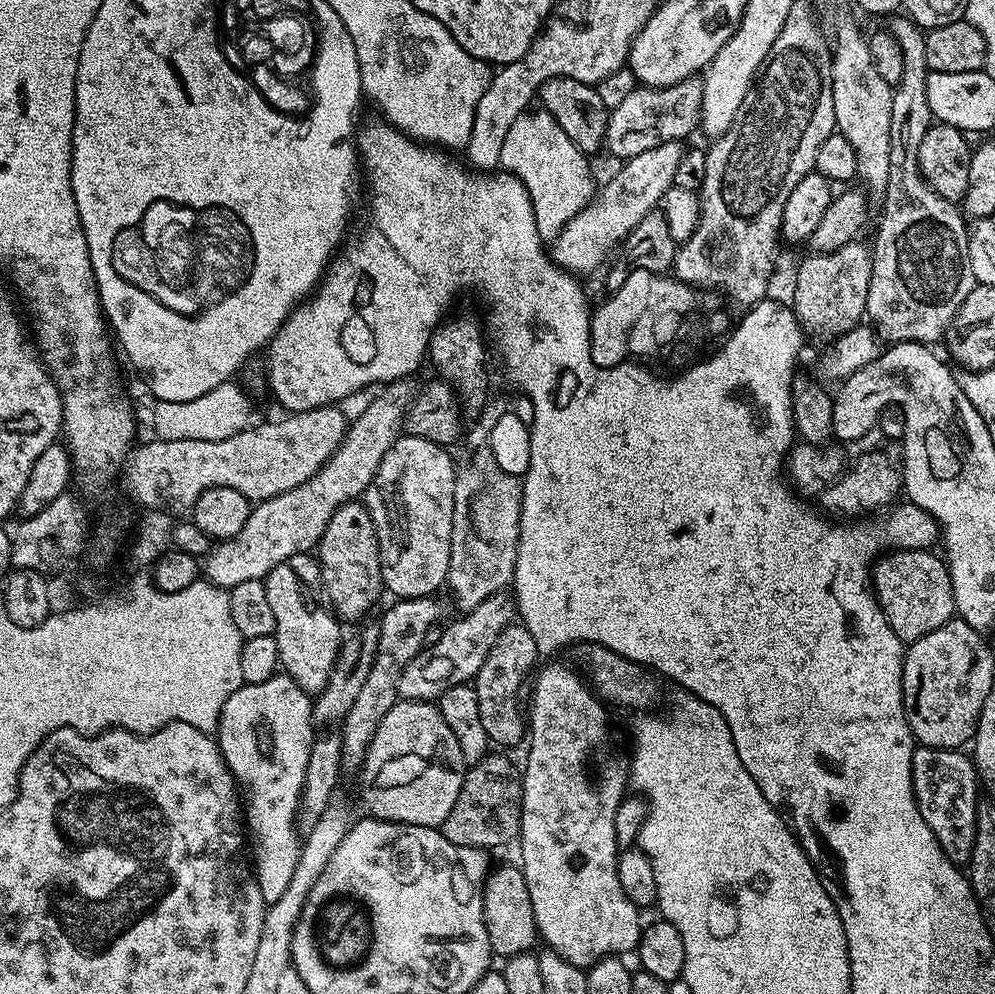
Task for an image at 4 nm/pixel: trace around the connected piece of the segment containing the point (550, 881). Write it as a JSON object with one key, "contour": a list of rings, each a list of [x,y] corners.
{"contour":[[[564,664],[542,668],[535,673],[532,709],[526,712],[529,756],[522,772],[519,863],[526,878],[526,890],[530,890],[539,939],[543,943],[545,940],[548,943],[545,945],[566,958],[566,962],[587,970],[605,956],[619,957],[624,954],[620,952],[631,948],[633,951],[640,942],[642,912],[626,898],[616,869],[616,815],[624,800],[624,786],[630,782],[630,760],[608,725],[605,701],[589,687],[585,677],[575,667],[567,668]]]}

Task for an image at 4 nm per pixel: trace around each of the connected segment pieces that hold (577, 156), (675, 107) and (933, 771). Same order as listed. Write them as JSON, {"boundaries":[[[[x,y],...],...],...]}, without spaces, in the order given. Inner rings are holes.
{"boundaries":[[[[529,110],[524,113],[524,115],[519,116],[518,119],[510,126],[510,131],[506,133],[506,138],[502,142],[502,154],[500,155],[499,167],[503,171],[510,172],[512,175],[516,176],[524,185],[526,190],[530,194],[532,199],[532,205],[534,206],[534,218],[536,219],[536,225],[540,231],[540,239],[545,242],[551,242],[556,239],[556,235],[560,233],[570,222],[570,218],[574,218],[576,215],[582,211],[591,202],[594,193],[597,191],[598,184],[597,181],[592,181],[592,172],[588,169],[589,157],[582,151],[578,146],[574,146],[574,142],[570,142],[570,138],[566,138],[566,133],[562,130],[562,126],[558,126],[558,122],[554,122],[554,118],[549,112],[543,110]]],[[[703,79],[683,80],[665,88],[633,87],[618,107],[608,113],[607,151],[619,158],[642,154],[642,150],[657,148],[671,140],[683,141],[692,131],[697,131],[702,110]]],[[[917,747],[912,756],[912,789],[918,797],[920,806],[920,817],[930,826],[934,838],[946,849],[948,857],[957,866],[969,863],[970,853],[973,851],[972,843],[976,837],[976,780],[978,784],[978,769],[971,759],[964,757],[963,751],[955,748],[926,748]]]]}

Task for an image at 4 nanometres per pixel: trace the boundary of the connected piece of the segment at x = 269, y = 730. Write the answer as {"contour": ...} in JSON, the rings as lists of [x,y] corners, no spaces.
{"contour":[[[277,674],[271,676],[270,678],[266,678],[266,682],[258,682],[257,684],[245,684],[243,688],[238,689],[234,694],[230,694],[230,698],[226,698],[226,706],[222,706],[222,714],[220,715],[220,727],[218,729],[218,743],[220,746],[220,752],[224,756],[224,761],[228,764],[228,768],[232,771],[232,778],[236,781],[239,791],[242,793],[242,820],[246,825],[247,835],[250,837],[250,856],[251,856],[251,848],[252,848],[252,856],[256,859],[256,868],[254,864],[254,879],[256,885],[260,887],[262,890],[262,898],[264,899],[265,905],[271,905],[278,902],[278,898],[282,896],[282,894],[286,894],[286,890],[290,887],[293,887],[294,881],[292,879],[296,876],[296,867],[300,864],[300,846],[302,847],[302,836],[299,832],[296,833],[296,828],[298,829],[298,813],[300,811],[300,795],[302,794],[302,790],[304,789],[304,779],[306,778],[306,762],[310,759],[310,750],[312,749],[312,741],[314,739],[314,725],[312,722],[312,706],[313,701],[310,699],[309,693],[306,693],[300,689],[287,674]]]}

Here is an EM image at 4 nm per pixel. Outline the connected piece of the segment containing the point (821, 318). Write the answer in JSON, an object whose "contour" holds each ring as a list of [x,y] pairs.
{"contour":[[[859,239],[849,242],[830,253],[808,254],[796,272],[796,289],[792,292],[790,307],[800,321],[801,329],[812,336],[821,336],[828,342],[835,341],[838,336],[846,336],[851,328],[857,327],[865,315],[867,291],[870,287],[872,266],[872,249],[866,243],[860,244]]]}

